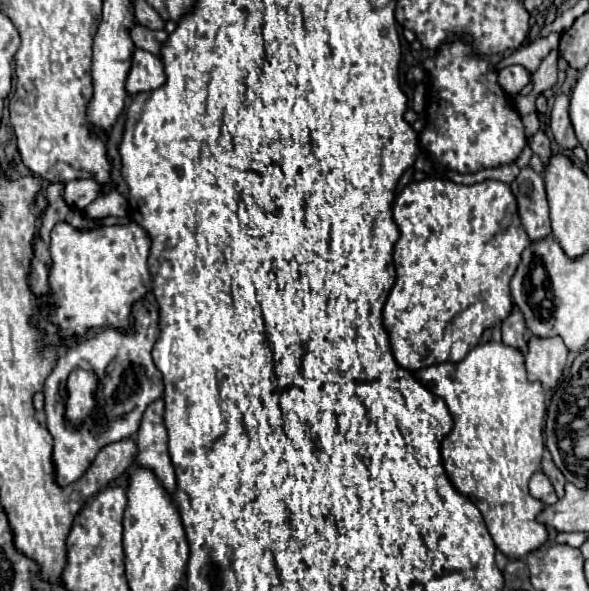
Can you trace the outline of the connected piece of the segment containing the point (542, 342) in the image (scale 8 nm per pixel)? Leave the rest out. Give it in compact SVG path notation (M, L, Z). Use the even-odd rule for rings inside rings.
M530 338L530 350L526 354L526 370L528 370L528 378L530 382L540 382L544 386L544 390L552 390L556 388L556 384L560 382L562 374L564 374L564 366L566 366L566 356L568 356L568 348L564 346L562 338Z

